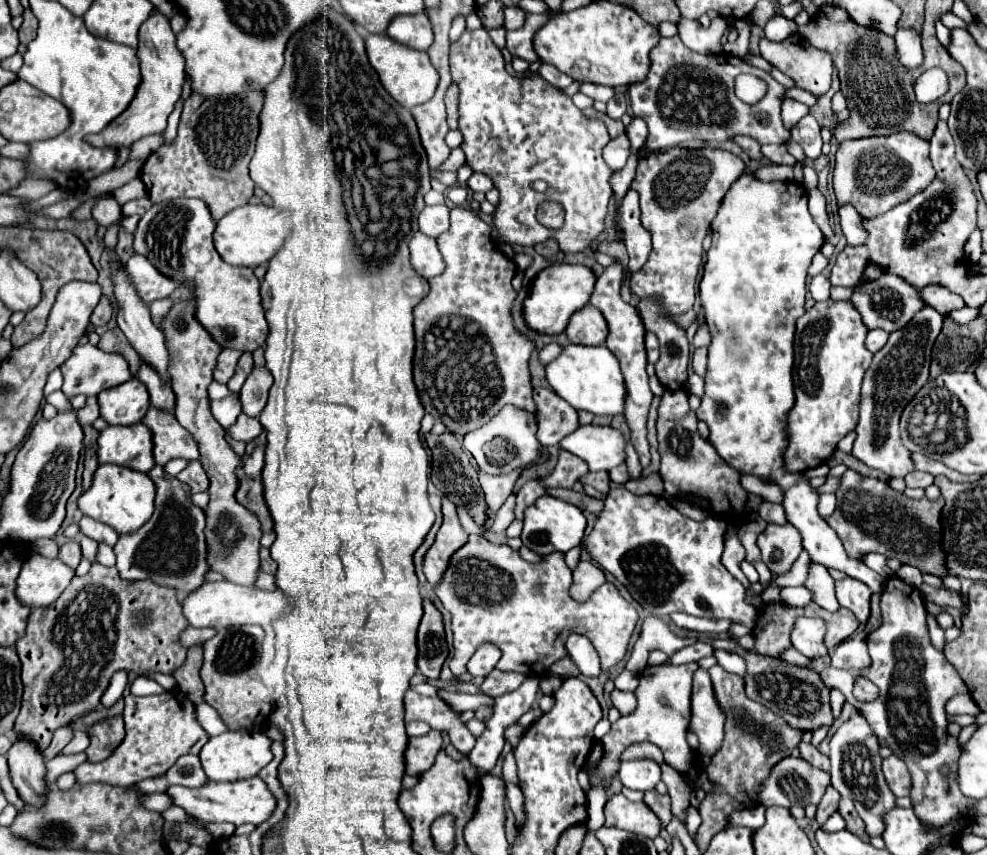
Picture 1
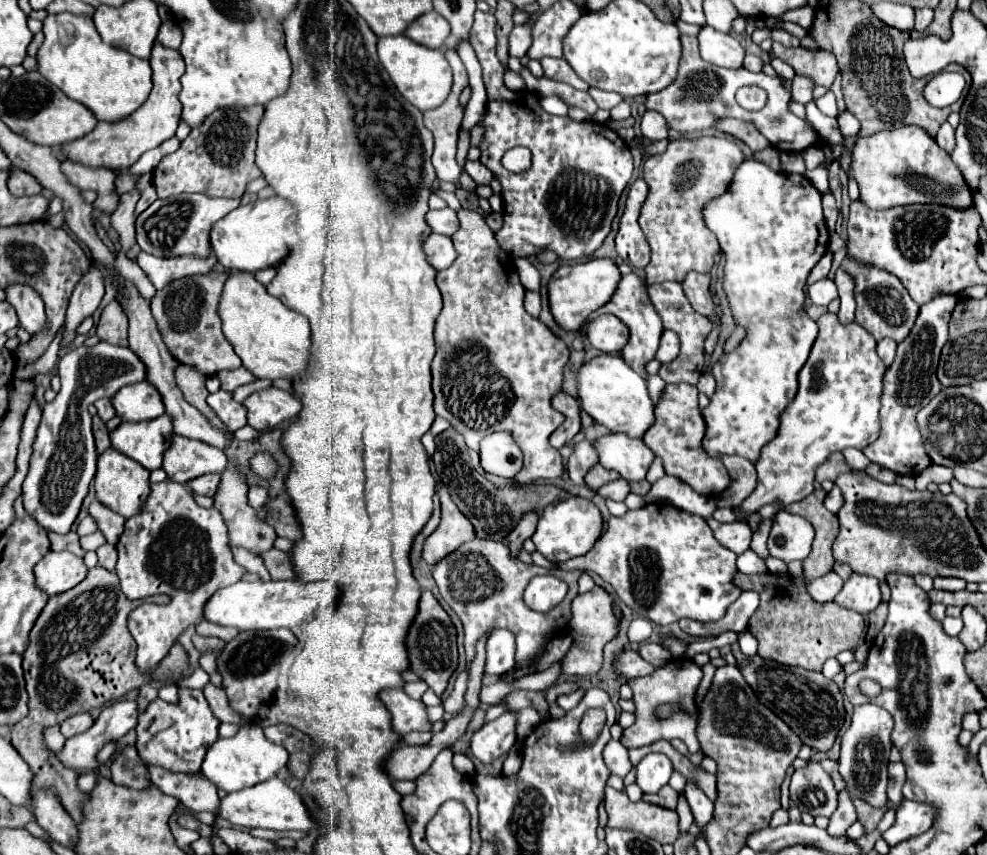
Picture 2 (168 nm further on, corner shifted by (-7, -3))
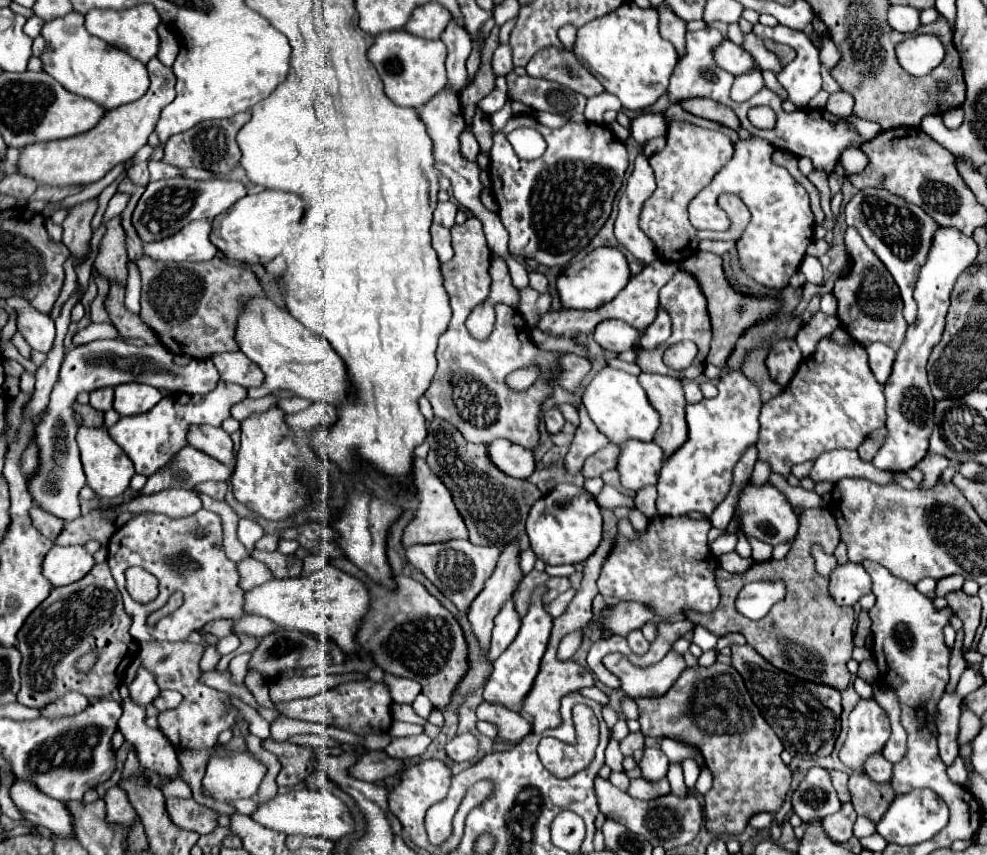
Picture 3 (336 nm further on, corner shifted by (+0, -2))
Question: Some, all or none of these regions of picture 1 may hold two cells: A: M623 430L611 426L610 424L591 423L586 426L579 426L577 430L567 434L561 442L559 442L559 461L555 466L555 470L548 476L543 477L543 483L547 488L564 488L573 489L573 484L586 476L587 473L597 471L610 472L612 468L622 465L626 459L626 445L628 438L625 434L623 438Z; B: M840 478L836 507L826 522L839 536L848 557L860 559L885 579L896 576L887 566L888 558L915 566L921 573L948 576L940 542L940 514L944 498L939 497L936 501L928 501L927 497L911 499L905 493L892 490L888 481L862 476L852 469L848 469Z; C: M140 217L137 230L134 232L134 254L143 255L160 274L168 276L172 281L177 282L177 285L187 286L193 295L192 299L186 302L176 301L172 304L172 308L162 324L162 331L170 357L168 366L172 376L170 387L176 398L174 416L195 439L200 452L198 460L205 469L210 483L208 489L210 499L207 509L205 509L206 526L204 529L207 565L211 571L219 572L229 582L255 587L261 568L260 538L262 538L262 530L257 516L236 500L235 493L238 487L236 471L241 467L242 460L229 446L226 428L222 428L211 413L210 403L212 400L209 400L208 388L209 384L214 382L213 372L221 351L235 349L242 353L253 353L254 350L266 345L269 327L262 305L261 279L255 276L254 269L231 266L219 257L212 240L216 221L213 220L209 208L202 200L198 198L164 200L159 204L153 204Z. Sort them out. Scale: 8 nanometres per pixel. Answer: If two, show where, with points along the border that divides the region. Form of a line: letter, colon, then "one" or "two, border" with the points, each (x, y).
A: two, border (561, 449), (566, 449), (580, 457), (590, 470)
B: two, border (859, 558), (869, 551), (881, 553), (887, 558)
C: two, border (193, 298), (194, 317), (224, 348)

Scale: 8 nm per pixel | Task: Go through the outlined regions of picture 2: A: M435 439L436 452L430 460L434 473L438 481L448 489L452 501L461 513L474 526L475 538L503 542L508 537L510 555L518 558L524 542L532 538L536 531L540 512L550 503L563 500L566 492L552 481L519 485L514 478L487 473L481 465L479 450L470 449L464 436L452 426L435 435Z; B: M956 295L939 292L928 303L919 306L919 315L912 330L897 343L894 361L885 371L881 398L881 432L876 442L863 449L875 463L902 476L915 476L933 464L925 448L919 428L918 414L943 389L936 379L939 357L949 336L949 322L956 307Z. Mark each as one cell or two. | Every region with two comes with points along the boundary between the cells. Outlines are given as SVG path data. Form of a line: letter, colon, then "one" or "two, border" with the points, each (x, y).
A: two, border (539, 513), (535, 511), (526, 512), (508, 536)
B: one

